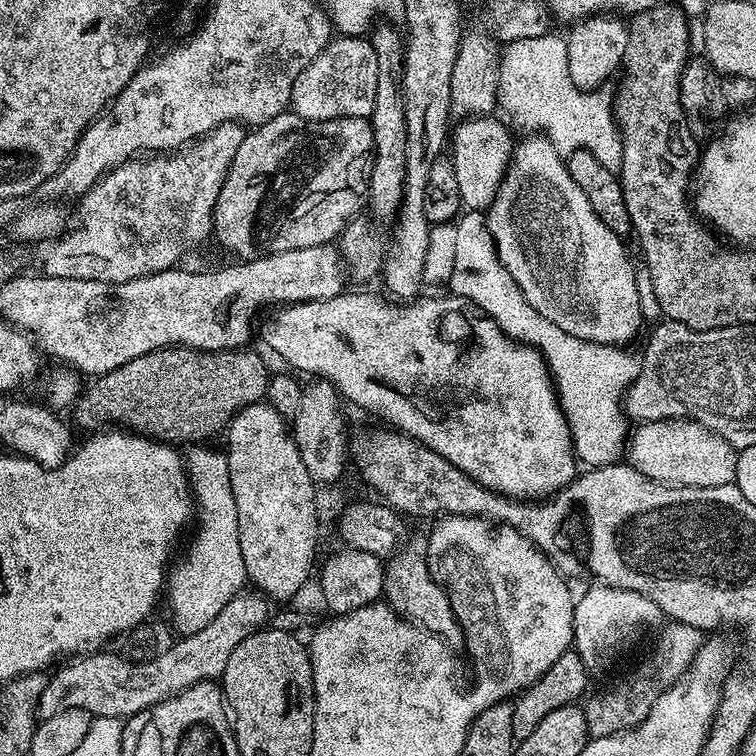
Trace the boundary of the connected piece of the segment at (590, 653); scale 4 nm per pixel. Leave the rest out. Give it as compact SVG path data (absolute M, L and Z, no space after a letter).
M595 586L589 592L579 593L575 601L574 626L572 639L574 650L582 658L589 670L608 668L636 640L640 628L659 629L662 624L662 614L650 598L638 594L634 590Z

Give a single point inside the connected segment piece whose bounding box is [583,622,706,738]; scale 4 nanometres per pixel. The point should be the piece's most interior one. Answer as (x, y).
(626, 705)

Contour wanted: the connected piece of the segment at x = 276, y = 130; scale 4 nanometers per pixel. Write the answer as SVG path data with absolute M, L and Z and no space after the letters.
M286 110L281 116L275 116L273 120L253 127L242 138L242 146L238 146L238 154L230 162L230 170L222 182L222 190L218 190L218 202L214 206L212 215L212 227L214 236L220 239L224 248L233 252L233 257L241 261L257 260L259 256L267 256L273 252L285 252L286 250L302 250L306 246L322 246L333 243L339 237L340 232L352 221L355 216L361 215L368 198L368 183L372 173L372 154L374 152L374 130L372 121L368 118L334 118L333 120L307 120L296 115L291 110Z

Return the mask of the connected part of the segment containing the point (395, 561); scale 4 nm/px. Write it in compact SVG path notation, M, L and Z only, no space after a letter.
M414 536L407 541L408 553L405 556L396 554L387 561L384 570L384 596L386 597L387 603L396 611L397 616L413 623L418 623L427 627L433 628L433 631L437 634L437 637L452 638L456 642L463 639L463 632L456 620L456 615L453 608L450 606L448 595L445 594L444 588L441 587L434 580L433 576L429 572L428 566L428 543L427 537Z

